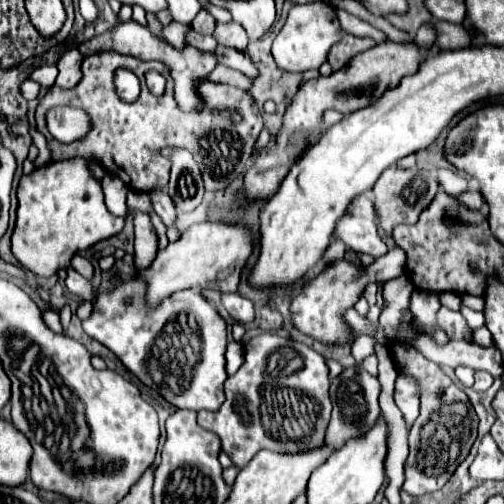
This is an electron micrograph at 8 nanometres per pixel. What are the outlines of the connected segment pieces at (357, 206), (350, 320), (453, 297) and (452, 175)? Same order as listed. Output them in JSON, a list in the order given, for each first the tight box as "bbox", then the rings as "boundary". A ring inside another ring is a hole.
[{"bbox":[335,194,387,256],"boundary":[[[361,194],[355,204],[349,208],[349,216],[345,216],[337,228],[335,236],[341,238],[347,248],[369,254],[369,256],[383,256],[387,252],[387,244],[379,238],[375,228],[375,214],[373,214],[373,202],[367,194]]]},{"bbox":[344,308,378,336],"boundary":[[[354,308],[346,310],[344,317],[347,323],[350,324],[359,334],[371,336],[371,334],[375,334],[377,330],[378,322],[370,322],[365,317],[358,315]]]},{"bbox":[439,292,461,310],"boundary":[[[445,292],[445,294],[439,294],[441,296],[441,304],[451,308],[451,310],[459,310],[461,306],[461,294],[455,294],[455,292]]]},{"bbox":[437,170,467,196],"boundary":[[[441,170],[437,174],[437,180],[439,180],[439,186],[445,194],[449,196],[455,196],[455,194],[461,194],[463,190],[467,190],[467,180],[465,176],[461,176],[459,172],[455,170]]]}]

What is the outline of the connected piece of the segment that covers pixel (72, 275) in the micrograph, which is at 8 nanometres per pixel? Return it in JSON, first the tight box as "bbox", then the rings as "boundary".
{"bbox":[65,268,97,302],"boundary":[[[69,268],[65,284],[67,284],[69,292],[71,292],[71,294],[77,294],[83,302],[93,302],[93,300],[95,300],[95,294],[97,294],[97,292],[95,292],[93,284],[91,284],[87,278],[83,278],[79,272],[75,272],[73,268]]]}

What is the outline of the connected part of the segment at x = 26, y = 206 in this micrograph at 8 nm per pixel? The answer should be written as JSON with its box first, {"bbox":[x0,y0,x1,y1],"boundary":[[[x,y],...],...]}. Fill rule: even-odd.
{"bbox":[11,158,123,278],"boundary":[[[85,158],[51,162],[49,166],[23,176],[17,198],[17,222],[11,236],[13,256],[23,268],[43,278],[69,266],[75,252],[87,250],[93,244],[115,236],[123,228],[123,218],[109,214],[103,202],[101,182],[91,174]]]}

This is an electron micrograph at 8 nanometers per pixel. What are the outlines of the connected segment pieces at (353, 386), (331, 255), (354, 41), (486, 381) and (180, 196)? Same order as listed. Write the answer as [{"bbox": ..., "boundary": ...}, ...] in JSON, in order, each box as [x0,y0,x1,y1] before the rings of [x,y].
[{"bbox":[325,366,381,448],"boundary":[[[361,366],[345,368],[337,378],[331,380],[333,412],[331,412],[331,422],[329,422],[325,438],[335,448],[343,446],[343,442],[347,442],[347,438],[359,436],[363,430],[367,430],[367,426],[375,424],[375,418],[381,416],[381,408],[379,408],[379,402],[377,402],[379,392],[381,392],[381,384],[379,384],[377,376],[371,376]]]},{"bbox":[323,240,345,266],"boundary":[[[335,240],[335,242],[331,242],[331,246],[325,250],[325,256],[323,256],[323,260],[325,260],[325,266],[331,266],[331,264],[335,264],[337,260],[341,260],[343,256],[345,256],[345,244],[341,242],[341,240]]]},{"bbox":[329,34,375,70],"boundary":[[[343,34],[341,42],[331,48],[329,64],[331,64],[333,70],[341,70],[343,66],[349,64],[349,60],[353,56],[357,56],[359,52],[365,52],[373,46],[375,46],[375,40],[371,40],[371,38],[357,38],[357,36],[351,36],[351,34]]]},{"bbox":[473,370,493,392],"boundary":[[[481,370],[475,372],[475,384],[473,384],[473,390],[477,390],[477,392],[485,392],[491,384],[493,384],[493,376],[491,376],[491,374],[481,372]]]},{"bbox":[167,150,203,212],"boundary":[[[167,150],[167,156],[173,156],[169,196],[177,212],[193,212],[203,200],[203,178],[195,160],[187,150]]]}]

